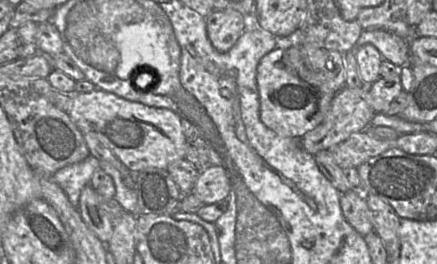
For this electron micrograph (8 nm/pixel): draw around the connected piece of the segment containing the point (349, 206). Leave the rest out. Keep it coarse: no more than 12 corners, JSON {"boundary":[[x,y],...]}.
{"boundary":[[364,192],[341,194],[347,222],[363,237],[374,231]]}

